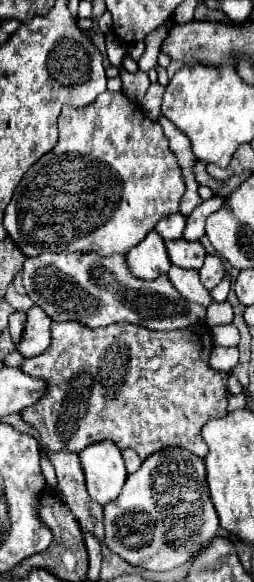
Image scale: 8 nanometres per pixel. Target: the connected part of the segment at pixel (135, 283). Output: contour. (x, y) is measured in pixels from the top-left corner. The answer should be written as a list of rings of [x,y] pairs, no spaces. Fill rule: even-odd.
[[[45,253],[29,257],[21,273],[27,295],[53,321],[79,321],[87,327],[105,327],[127,321],[153,331],[173,331],[207,321],[205,307],[181,299],[167,275],[153,281],[133,277],[125,263],[125,255],[99,257],[97,253]],[[67,281],[71,283],[71,291],[83,291],[87,295],[71,295]]]

